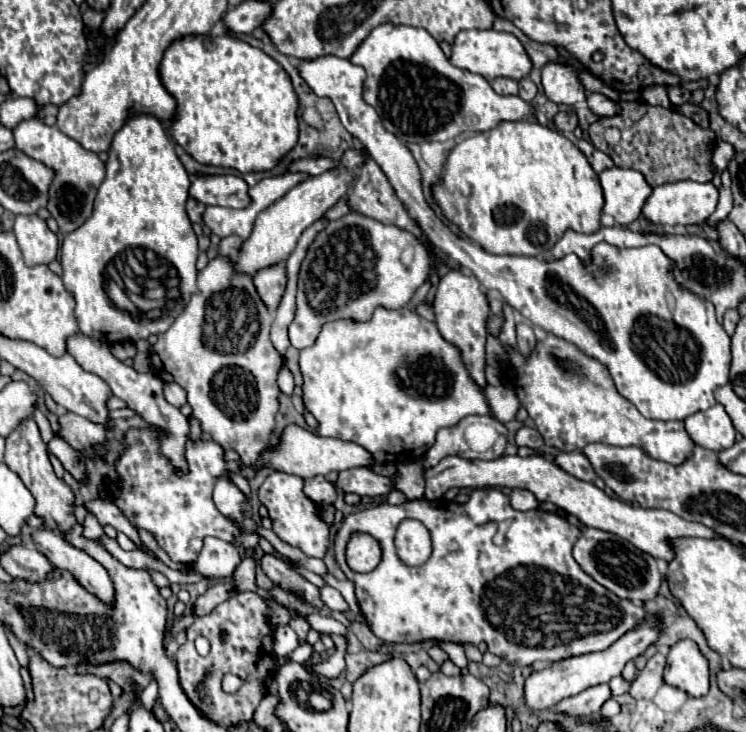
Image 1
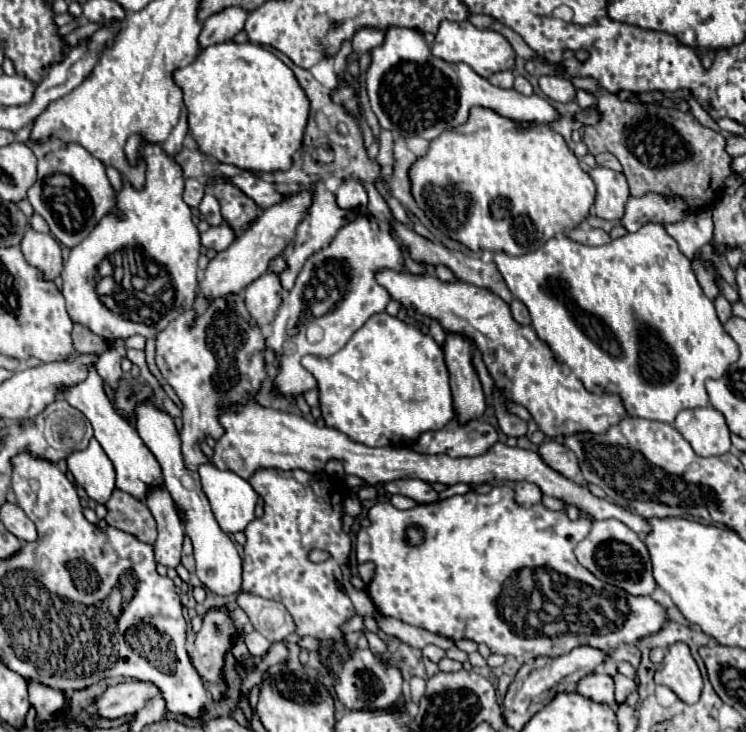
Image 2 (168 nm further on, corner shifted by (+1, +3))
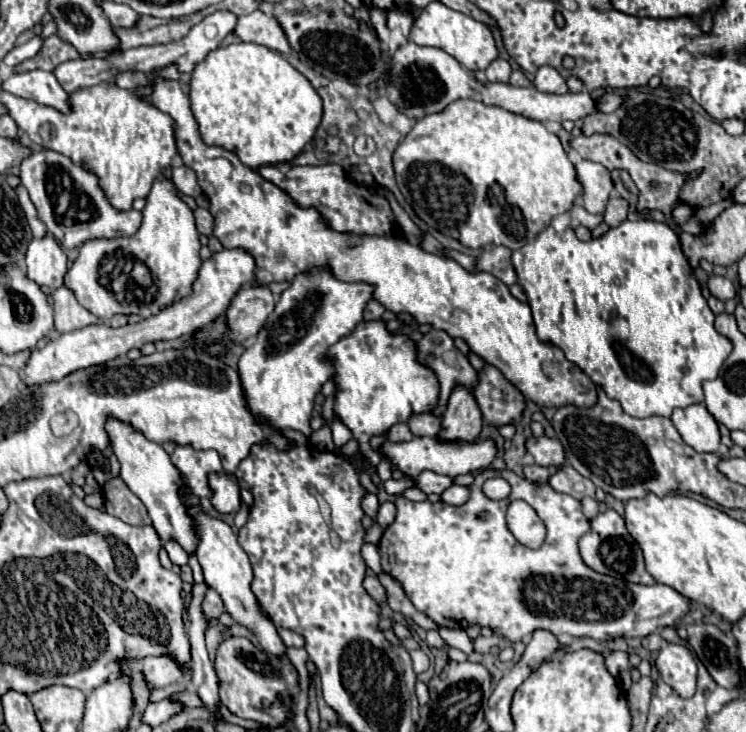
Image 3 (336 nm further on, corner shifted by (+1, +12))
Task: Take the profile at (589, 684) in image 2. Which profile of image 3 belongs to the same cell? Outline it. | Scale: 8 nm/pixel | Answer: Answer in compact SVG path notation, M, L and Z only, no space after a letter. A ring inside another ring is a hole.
M617 650L617 652L611 652L607 658L605 658L605 666L609 668L609 672L613 674L613 676L619 676L619 672L625 668L629 668L629 654L627 652L621 652L621 650Z

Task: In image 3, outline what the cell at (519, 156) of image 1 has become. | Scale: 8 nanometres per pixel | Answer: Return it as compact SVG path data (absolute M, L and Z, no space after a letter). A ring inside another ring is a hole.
M455 100L441 112L419 118L395 148L393 170L397 186L415 214L427 226L459 240L471 250L487 244L519 250L533 240L553 216L567 212L575 196L581 194L573 164L555 134L537 120L477 100Z

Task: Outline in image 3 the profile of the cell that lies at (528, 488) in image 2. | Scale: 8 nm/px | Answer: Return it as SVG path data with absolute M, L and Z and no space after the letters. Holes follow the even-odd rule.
M539 464L525 466L523 474L525 474L525 478L529 478L533 482L547 482L549 480L549 470L545 466L539 466Z

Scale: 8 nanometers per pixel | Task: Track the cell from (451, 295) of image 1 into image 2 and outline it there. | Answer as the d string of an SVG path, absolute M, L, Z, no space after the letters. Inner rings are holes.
M447 333L443 351L447 369L451 373L451 391L453 403L457 405L457 417L461 417L461 421L481 417L485 411L485 395L471 361L473 341L461 333Z

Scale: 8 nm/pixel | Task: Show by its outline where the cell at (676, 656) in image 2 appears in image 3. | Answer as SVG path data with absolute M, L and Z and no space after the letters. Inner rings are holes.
M667 644L657 656L661 680L667 682L681 698L696 692L697 660L693 652L681 644Z

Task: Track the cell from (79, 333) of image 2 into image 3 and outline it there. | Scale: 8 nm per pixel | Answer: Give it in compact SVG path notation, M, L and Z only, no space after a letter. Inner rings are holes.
M61 286L57 290L49 290L49 288L41 288L47 296L53 298L53 310L55 310L55 330L57 332L73 332L79 328L85 328L89 324L97 324L101 322L97 316L93 316L89 310L85 310L75 294Z

